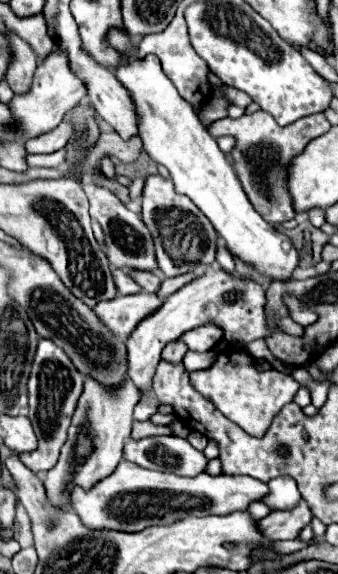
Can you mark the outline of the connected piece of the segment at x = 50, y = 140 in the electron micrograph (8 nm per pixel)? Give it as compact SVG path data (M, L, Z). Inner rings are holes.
M66 118L66 120L62 120L60 126L56 126L56 130L28 140L26 150L32 154L50 154L50 152L64 148L66 142L70 140L70 136L72 136L72 122Z

